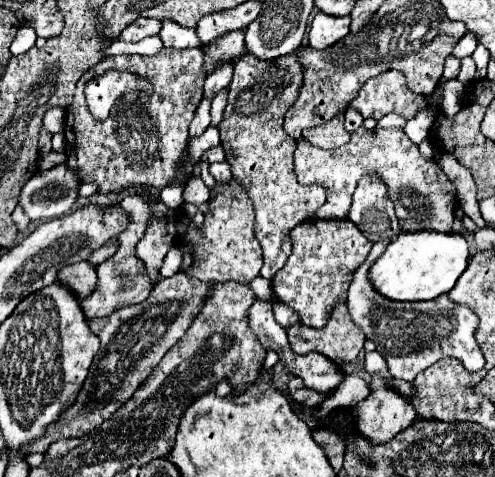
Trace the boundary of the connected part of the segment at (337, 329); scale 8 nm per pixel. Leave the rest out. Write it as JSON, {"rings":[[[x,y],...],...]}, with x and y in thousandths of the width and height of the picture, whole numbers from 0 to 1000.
{"rings":[[[683,637],[663,671],[663,679],[651,688],[651,692],[638,692],[638,688],[622,688],[614,679],[590,679],[590,688],[582,688],[582,713],[590,721],[590,734],[602,738],[602,742],[618,742],[618,738],[646,738],[655,742],[659,751],[667,751],[687,776],[715,759],[723,738],[731,734],[735,725],[735,696],[727,696],[727,688],[719,688],[719,679],[707,671],[707,658],[699,650],[699,637]]]}

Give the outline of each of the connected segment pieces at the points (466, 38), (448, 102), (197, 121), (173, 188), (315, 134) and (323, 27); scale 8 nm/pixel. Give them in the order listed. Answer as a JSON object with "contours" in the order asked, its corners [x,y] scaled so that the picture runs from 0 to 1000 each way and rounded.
{"contours":[[[[941,67],[941,71],[921,88],[913,113],[917,113],[921,122],[937,122],[937,113],[941,113],[941,117],[954,117],[954,109],[962,105],[962,96],[966,96],[966,80],[962,80],[954,67]]],[[[895,161],[891,164],[887,178],[897,189],[893,203],[893,231],[909,252],[915,252],[933,220],[939,182],[923,166],[901,170]]],[[[408,210],[384,260],[384,285],[408,285],[420,264],[424,264],[424,210]]],[[[343,386],[343,390],[335,390],[335,394],[323,398],[323,419],[327,419],[331,428],[339,428],[339,436],[360,436],[360,432],[368,432],[368,423],[372,423],[368,398],[372,398],[372,390]]],[[[687,235],[671,256],[642,264],[642,268],[626,268],[610,277],[610,289],[618,289],[626,302],[642,306],[642,310],[679,310],[703,298],[707,277],[695,273],[695,239]]],[[[642,25],[626,50],[626,96],[630,101],[663,101],[675,88],[683,88],[687,80],[695,80],[703,71],[703,55],[707,55],[707,34],[699,38],[679,38],[667,29],[651,29]]]]}

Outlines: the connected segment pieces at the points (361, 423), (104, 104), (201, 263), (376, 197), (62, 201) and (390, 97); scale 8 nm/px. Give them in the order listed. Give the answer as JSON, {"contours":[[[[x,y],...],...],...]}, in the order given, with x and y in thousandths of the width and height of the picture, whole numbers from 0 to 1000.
{"contours":[[[[752,784],[752,801],[747,801],[747,826],[739,839],[731,839],[727,847],[719,847],[715,855],[715,881],[723,901],[743,914],[756,931],[776,931],[786,927],[816,897],[824,897],[824,889],[832,889],[840,881],[840,860],[832,855],[832,847],[800,818],[788,809],[792,792],[776,792],[768,784]]],[[[218,147],[206,159],[194,159],[174,172],[174,218],[178,231],[186,235],[190,252],[214,252],[222,243],[222,231],[230,214],[251,201],[255,193],[291,193],[307,197],[307,180],[295,164],[275,159],[267,151],[238,151],[238,147]]],[[[465,377],[461,386],[436,386],[424,407],[428,444],[416,449],[412,474],[396,482],[384,470],[384,482],[372,499],[360,503],[360,520],[372,528],[368,570],[392,579],[408,591],[457,591],[477,587],[485,595],[505,595],[529,562],[525,512],[513,495],[513,436],[497,403]]],[[[735,369],[735,377],[723,386],[703,457],[747,507],[788,507],[812,486],[796,449],[796,428],[764,369]]],[[[121,344],[65,369],[40,403],[36,432],[44,432],[61,461],[121,457],[149,432],[158,390],[162,377],[154,377],[149,361],[133,344]]],[[[780,147],[747,164],[707,214],[735,247],[768,252],[772,243],[800,235],[816,252],[832,252],[848,235],[869,235],[861,201],[824,184],[820,159],[808,147]]]]}

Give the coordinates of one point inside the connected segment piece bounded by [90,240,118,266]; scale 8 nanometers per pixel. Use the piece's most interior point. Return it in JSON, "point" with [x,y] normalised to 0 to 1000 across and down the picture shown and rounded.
{"point":[210,530]}

